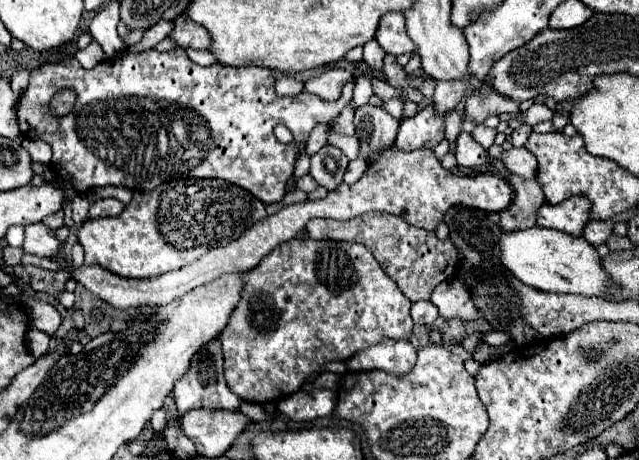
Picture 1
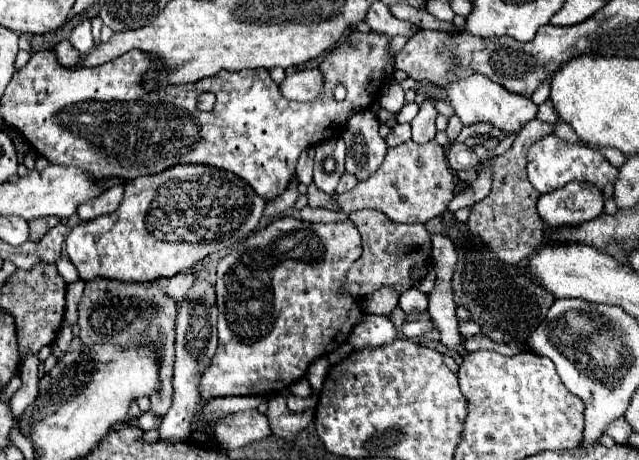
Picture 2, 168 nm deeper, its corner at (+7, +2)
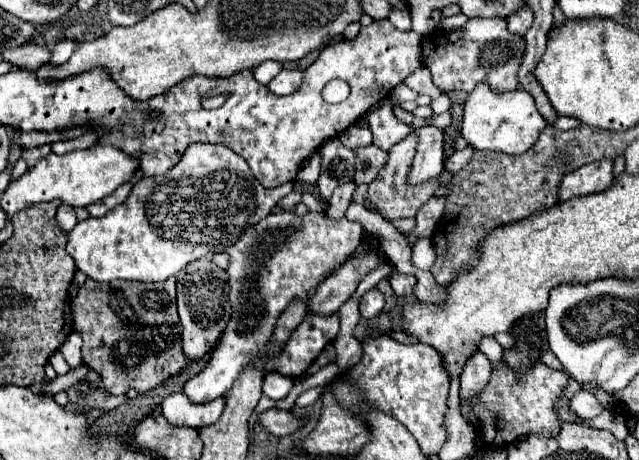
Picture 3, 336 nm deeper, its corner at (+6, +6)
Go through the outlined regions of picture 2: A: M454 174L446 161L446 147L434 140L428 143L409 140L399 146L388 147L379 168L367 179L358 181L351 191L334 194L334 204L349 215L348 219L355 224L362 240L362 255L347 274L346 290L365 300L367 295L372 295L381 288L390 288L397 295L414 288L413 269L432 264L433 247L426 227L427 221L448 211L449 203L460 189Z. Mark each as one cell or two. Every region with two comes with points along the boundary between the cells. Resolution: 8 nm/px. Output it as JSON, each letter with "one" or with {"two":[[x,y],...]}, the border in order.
{"A":{"two":[[348,214],[354,210],[370,208],[381,210],[396,222],[420,222],[425,224]]}}

